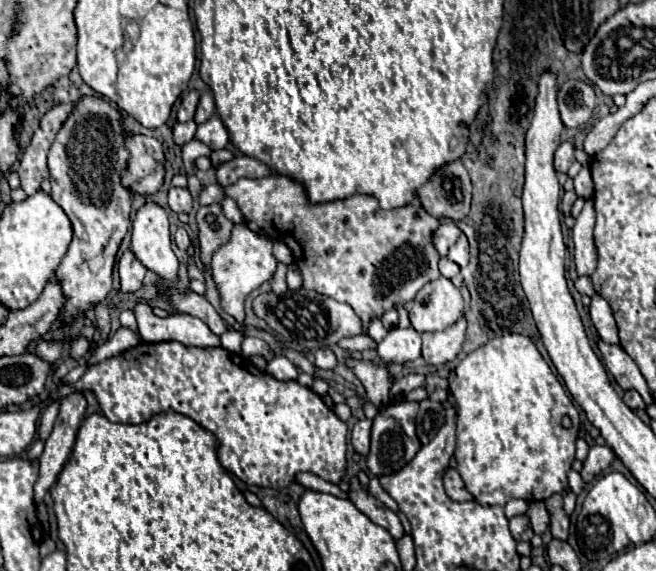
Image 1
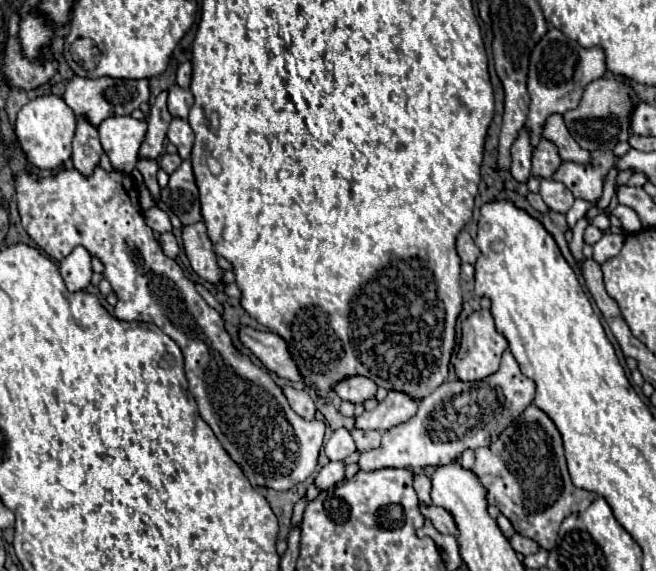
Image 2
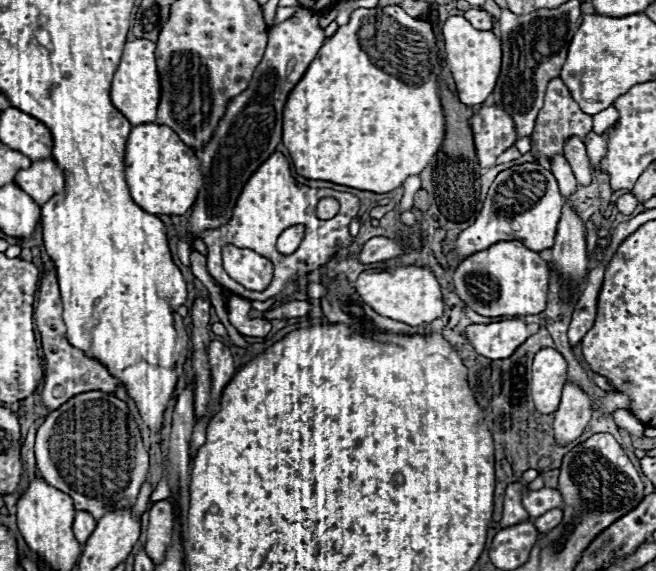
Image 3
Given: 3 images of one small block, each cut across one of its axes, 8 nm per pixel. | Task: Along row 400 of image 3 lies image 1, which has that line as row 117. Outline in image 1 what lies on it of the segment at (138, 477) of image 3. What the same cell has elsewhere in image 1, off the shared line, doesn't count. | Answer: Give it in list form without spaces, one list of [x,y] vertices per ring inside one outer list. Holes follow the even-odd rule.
[[[82,96],[74,104],[74,110],[60,126],[56,140],[48,150],[48,170],[50,170],[50,184],[52,184],[50,196],[66,212],[74,228],[74,238],[56,272],[56,280],[62,284],[64,296],[66,296],[66,304],[62,308],[62,318],[66,322],[86,312],[88,308],[94,308],[98,302],[102,302],[108,296],[112,288],[112,266],[114,266],[116,254],[106,254],[106,244],[114,230],[116,234],[122,234],[120,236],[120,242],[122,242],[130,226],[132,192],[122,184],[122,174],[128,166],[128,158],[130,158],[130,152],[126,148],[124,118],[114,106],[110,106],[106,100],[98,96]]]

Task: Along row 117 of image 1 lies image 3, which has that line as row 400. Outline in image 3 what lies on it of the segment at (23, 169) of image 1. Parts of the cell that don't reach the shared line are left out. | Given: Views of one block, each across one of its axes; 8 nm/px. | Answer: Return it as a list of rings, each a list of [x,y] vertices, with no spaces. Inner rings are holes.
[[[54,268],[50,272],[46,272],[40,282],[40,298],[38,298],[38,305],[34,310],[34,319],[42,341],[44,362],[46,362],[42,400],[50,410],[56,410],[64,402],[68,402],[72,396],[78,396],[82,392],[90,392],[90,390],[114,392],[118,388],[118,380],[112,378],[108,374],[108,370],[98,360],[84,356],[84,352],[80,352],[68,344],[66,326],[62,322],[62,302],[60,302],[60,292],[58,292]]]

